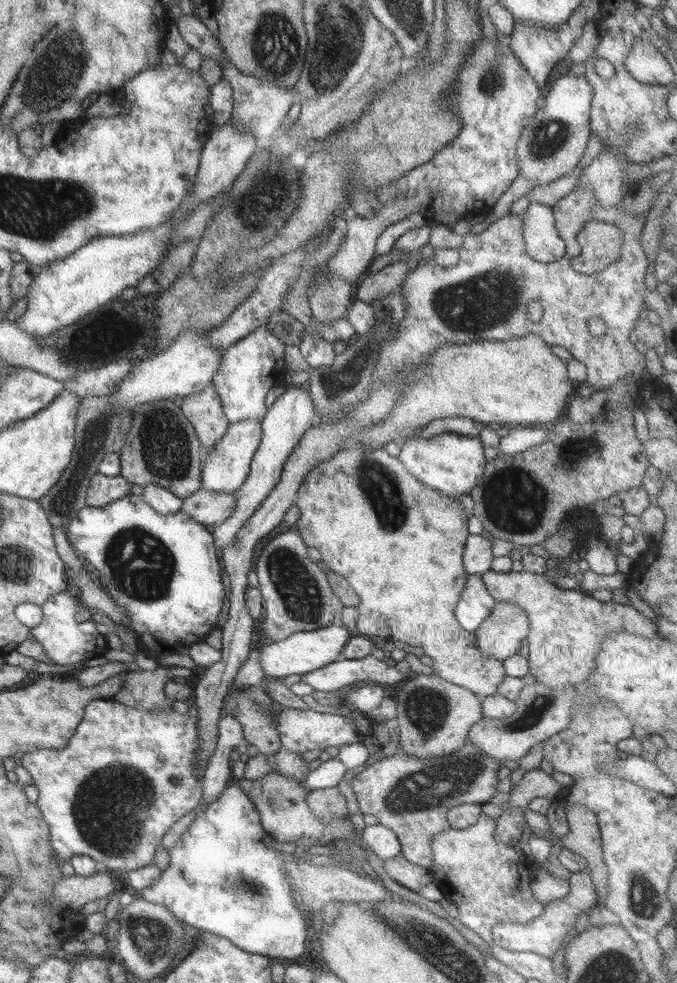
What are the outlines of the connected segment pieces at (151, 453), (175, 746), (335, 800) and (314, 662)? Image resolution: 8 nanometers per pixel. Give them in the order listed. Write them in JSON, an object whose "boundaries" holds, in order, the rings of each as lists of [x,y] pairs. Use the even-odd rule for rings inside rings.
{"boundaries":[[[[154,400],[148,404],[136,406],[132,412],[132,423],[124,445],[120,449],[121,473],[131,485],[145,488],[148,484],[156,484],[170,490],[175,496],[184,500],[201,490],[202,462],[200,459],[200,441],[192,424],[184,418],[182,410],[170,400]]],[[[94,699],[86,705],[83,718],[80,724],[77,725],[74,736],[68,741],[66,747],[61,749],[36,749],[18,754],[16,762],[28,770],[28,774],[32,776],[32,784],[38,788],[39,797],[36,806],[42,811],[42,816],[48,823],[50,843],[57,862],[62,865],[69,861],[72,856],[85,855],[100,864],[102,868],[122,875],[153,864],[156,850],[160,847],[164,833],[170,830],[177,820],[186,816],[188,812],[193,811],[201,803],[203,783],[198,781],[196,775],[194,775],[194,766],[197,764],[194,752],[196,752],[198,740],[200,740],[200,735],[198,735],[198,711],[194,709],[186,714],[181,714],[173,708],[162,711],[143,711],[110,699]]],[[[338,787],[325,788],[316,791],[309,791],[306,801],[316,817],[330,819],[334,817],[344,817],[348,814],[346,798]]],[[[331,625],[312,632],[296,632],[280,642],[264,645],[260,649],[260,665],[264,669],[266,678],[276,677],[282,679],[292,674],[308,674],[318,670],[333,661],[344,659],[344,645],[352,638],[344,626]]]]}

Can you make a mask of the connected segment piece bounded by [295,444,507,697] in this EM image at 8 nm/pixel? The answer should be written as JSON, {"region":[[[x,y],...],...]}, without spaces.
{"region":[[[354,446],[346,450],[338,451],[338,454],[332,455],[330,459],[320,461],[305,476],[305,480],[298,490],[298,495],[295,504],[300,509],[300,518],[296,521],[295,526],[300,532],[304,544],[306,546],[313,546],[321,553],[321,562],[327,564],[330,570],[341,574],[348,580],[350,586],[354,588],[356,594],[360,598],[358,606],[357,632],[358,635],[364,637],[381,636],[390,641],[398,641],[404,644],[409,644],[413,648],[422,648],[423,654],[430,656],[434,663],[431,668],[435,675],[440,676],[448,682],[457,684],[458,686],[467,688],[474,694],[480,696],[490,696],[496,694],[500,680],[506,676],[506,671],[503,661],[496,657],[486,658],[482,651],[478,651],[474,644],[473,634],[467,632],[460,626],[458,619],[455,617],[454,609],[460,600],[463,587],[466,586],[468,574],[463,565],[463,550],[468,538],[468,514],[464,512],[463,505],[458,498],[445,496],[443,493],[437,492],[423,482],[420,482],[416,476],[412,476],[411,472],[400,462],[398,457],[391,456],[384,446],[380,448],[370,448],[370,446]]]}

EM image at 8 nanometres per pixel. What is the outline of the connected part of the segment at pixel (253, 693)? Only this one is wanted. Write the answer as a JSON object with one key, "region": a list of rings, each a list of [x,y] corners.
{"region":[[[233,682],[228,689],[228,695],[224,697],[223,706],[226,714],[232,714],[238,722],[241,722],[246,743],[257,748],[259,754],[276,754],[278,750],[282,749],[280,731],[274,725],[282,706],[279,706],[262,686],[250,685],[248,689],[244,689]]]}

